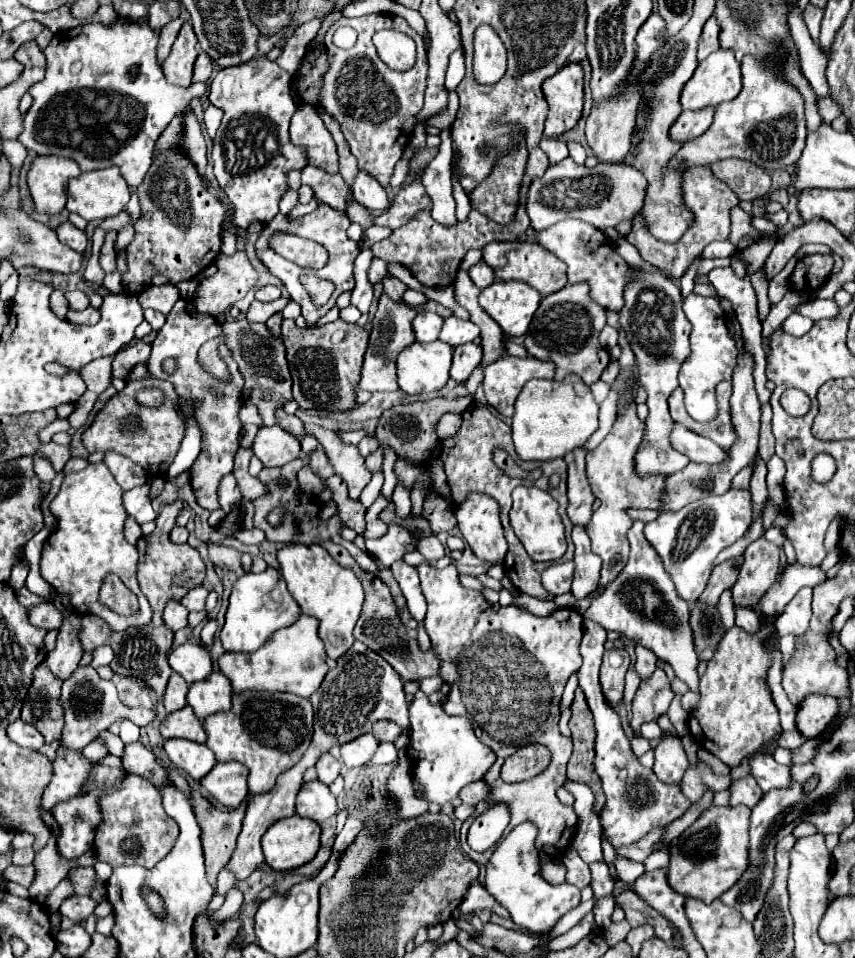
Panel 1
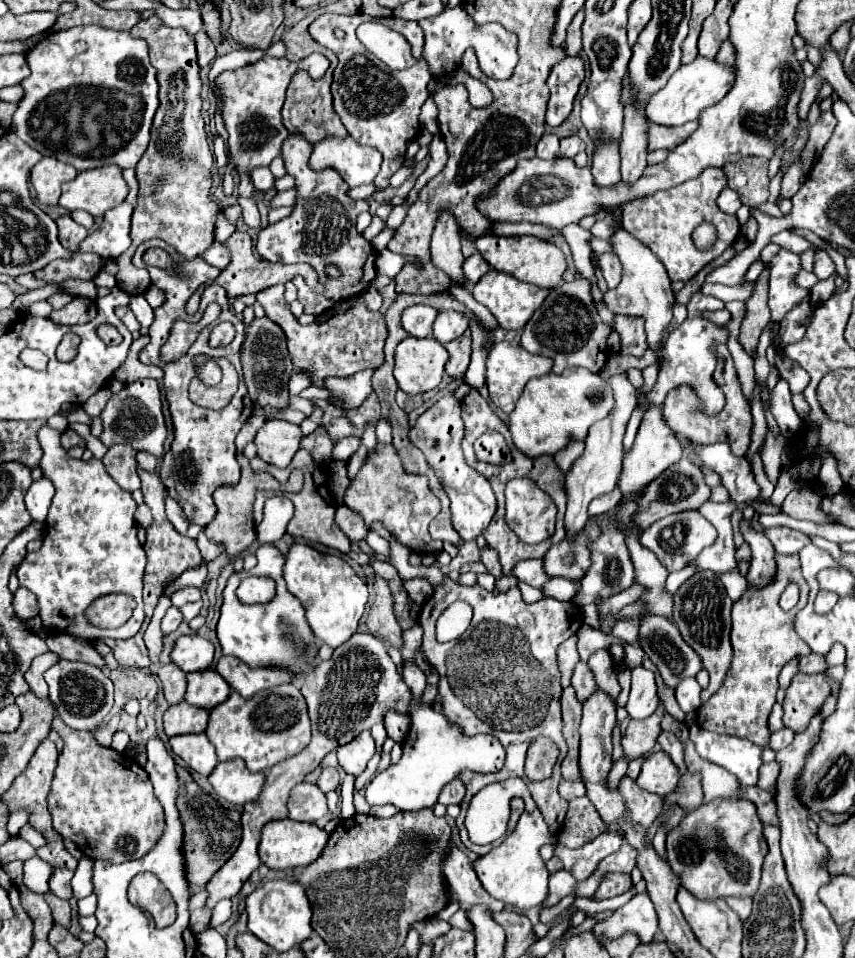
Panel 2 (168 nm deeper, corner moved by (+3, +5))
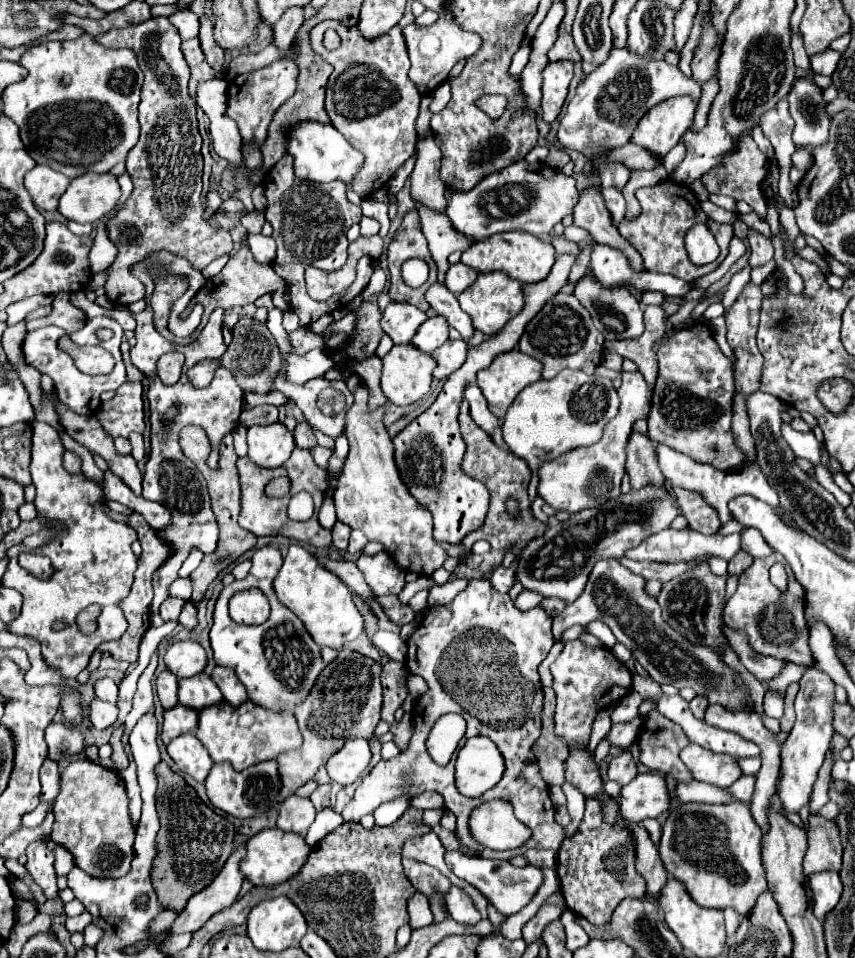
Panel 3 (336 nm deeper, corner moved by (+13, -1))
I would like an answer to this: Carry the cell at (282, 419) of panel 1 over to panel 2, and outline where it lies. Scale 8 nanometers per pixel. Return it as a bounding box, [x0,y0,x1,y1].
[240,317,294,409]

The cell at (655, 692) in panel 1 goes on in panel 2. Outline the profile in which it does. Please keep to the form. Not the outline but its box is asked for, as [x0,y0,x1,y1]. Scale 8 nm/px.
[622,701,664,759]

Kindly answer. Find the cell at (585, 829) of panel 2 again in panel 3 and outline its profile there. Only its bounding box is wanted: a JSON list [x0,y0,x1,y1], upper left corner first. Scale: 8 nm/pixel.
[556,799,646,925]

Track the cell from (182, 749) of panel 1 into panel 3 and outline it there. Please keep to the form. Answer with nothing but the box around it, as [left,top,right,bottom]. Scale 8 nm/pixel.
[168,733,214,783]

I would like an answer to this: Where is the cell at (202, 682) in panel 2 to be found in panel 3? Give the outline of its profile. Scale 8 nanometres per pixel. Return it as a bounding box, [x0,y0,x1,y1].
[178,673,224,711]

